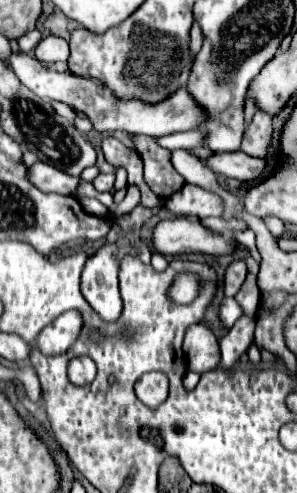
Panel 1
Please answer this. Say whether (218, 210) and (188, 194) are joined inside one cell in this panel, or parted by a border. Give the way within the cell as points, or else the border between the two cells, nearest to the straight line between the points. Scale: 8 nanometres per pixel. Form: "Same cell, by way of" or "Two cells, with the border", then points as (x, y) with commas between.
Same cell, by way of (194, 190)

